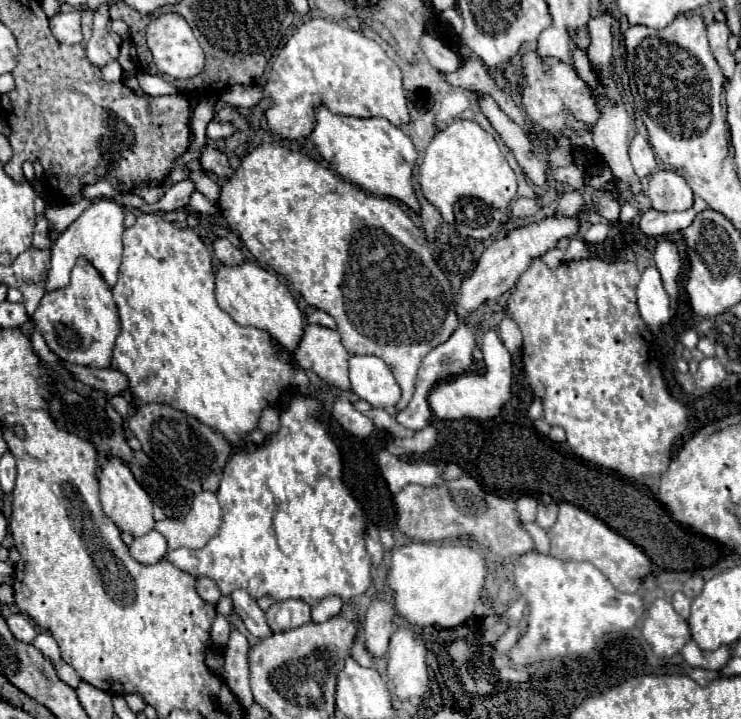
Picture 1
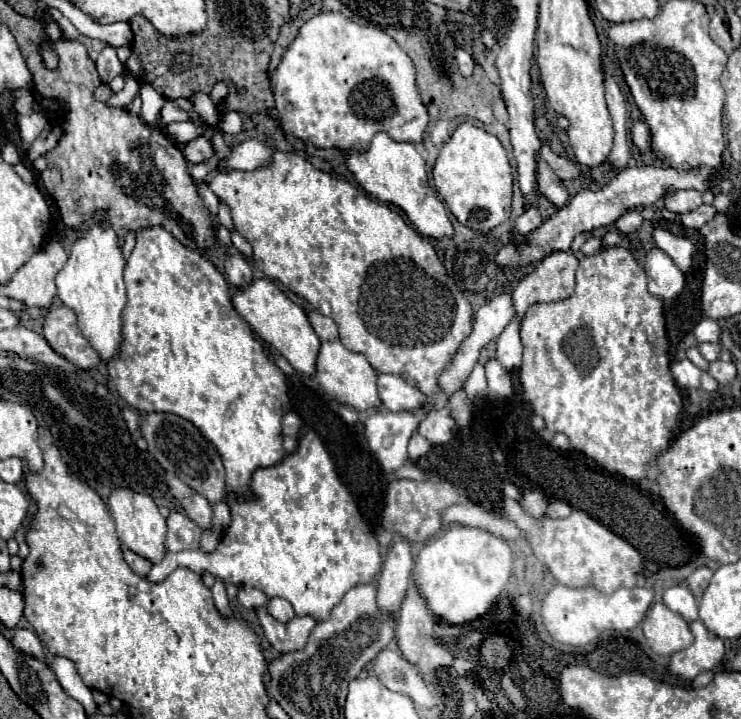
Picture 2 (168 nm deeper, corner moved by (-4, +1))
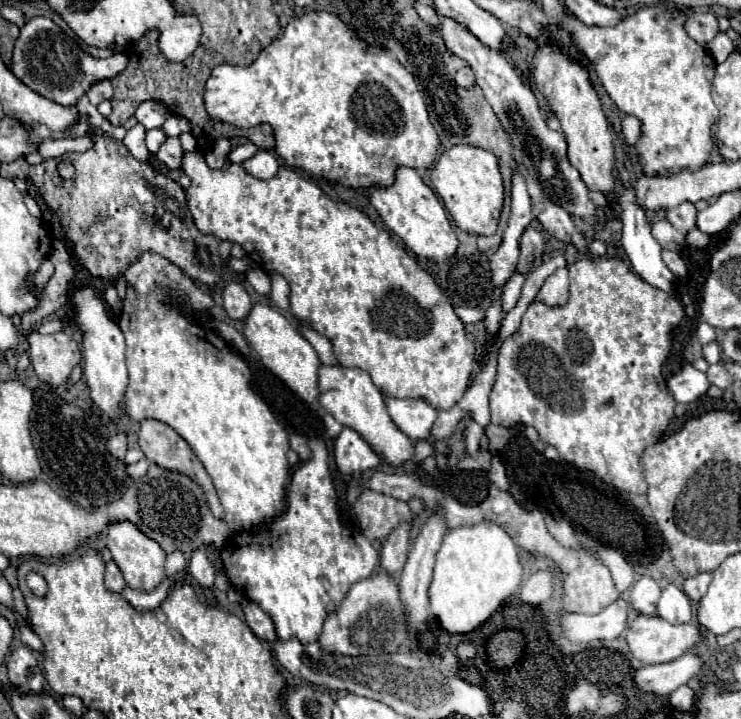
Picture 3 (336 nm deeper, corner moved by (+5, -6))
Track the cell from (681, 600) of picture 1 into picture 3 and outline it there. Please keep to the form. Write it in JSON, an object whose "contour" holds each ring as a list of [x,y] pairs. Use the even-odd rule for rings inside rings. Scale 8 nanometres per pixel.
{"contour":[[[669,584],[657,602],[657,614],[671,624],[691,622],[693,618],[691,600],[687,598],[687,594],[683,594],[683,590]]]}

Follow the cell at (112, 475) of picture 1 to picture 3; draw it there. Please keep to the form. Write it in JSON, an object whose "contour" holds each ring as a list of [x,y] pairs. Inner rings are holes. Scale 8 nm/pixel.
{"contour":[[[111,522],[107,526],[107,548],[113,554],[115,564],[121,568],[127,586],[131,588],[143,588],[143,590],[153,590],[165,576],[165,552],[163,548],[153,540],[147,538],[147,534],[143,534],[139,530],[139,526],[135,526],[133,522]]]}

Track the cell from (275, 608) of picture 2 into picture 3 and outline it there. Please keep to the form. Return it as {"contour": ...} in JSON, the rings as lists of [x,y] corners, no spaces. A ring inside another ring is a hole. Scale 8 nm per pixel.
{"contour":[[[243,602],[243,614],[245,620],[249,624],[249,628],[253,630],[253,634],[257,638],[263,638],[267,642],[275,642],[277,640],[277,632],[275,632],[275,624],[271,620],[271,616],[267,612],[263,612],[255,602]]]}

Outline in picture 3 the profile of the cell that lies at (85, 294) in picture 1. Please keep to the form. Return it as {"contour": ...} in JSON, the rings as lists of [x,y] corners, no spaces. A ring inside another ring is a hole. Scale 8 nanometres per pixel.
{"contour":[[[31,332],[29,346],[29,358],[35,374],[51,386],[63,384],[69,378],[71,370],[81,362],[79,344],[65,332],[45,336]]]}

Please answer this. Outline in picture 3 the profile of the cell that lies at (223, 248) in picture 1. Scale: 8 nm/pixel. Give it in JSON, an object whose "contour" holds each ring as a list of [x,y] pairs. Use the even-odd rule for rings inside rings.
{"contour":[[[231,282],[223,289],[223,307],[231,318],[243,320],[251,310],[251,298],[241,282]]]}

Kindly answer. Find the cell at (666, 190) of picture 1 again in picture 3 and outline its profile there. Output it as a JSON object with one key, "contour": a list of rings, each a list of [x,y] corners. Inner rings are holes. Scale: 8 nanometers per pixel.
{"contour":[[[681,202],[679,206],[665,212],[665,218],[681,234],[687,234],[691,228],[695,228],[695,216],[697,216],[697,210],[695,210],[695,204],[691,204],[691,202]]]}

